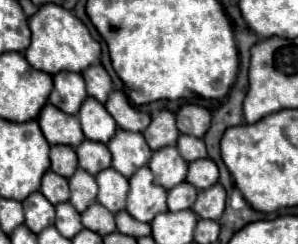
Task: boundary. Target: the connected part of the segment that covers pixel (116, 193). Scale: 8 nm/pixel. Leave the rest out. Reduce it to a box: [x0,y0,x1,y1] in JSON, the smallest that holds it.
[95,167,129,213]

